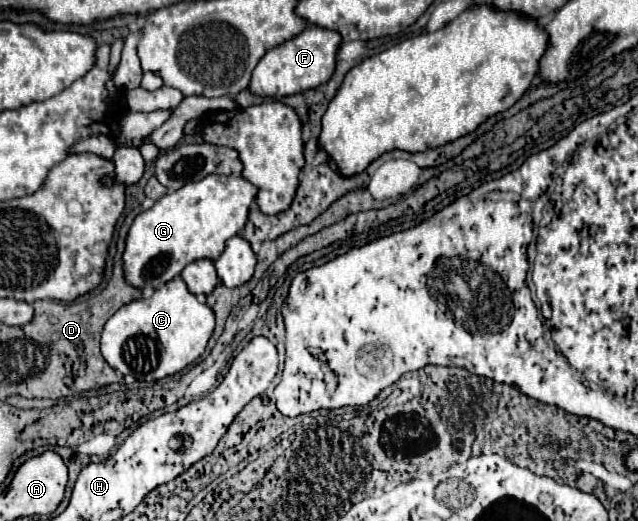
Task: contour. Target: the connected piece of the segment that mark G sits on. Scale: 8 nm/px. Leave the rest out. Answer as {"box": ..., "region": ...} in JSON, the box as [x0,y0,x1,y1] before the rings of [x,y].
{"box":[124,175,258,289],"region":[[[206,175],[202,181],[186,183],[182,189],[166,193],[152,209],[140,213],[128,231],[124,251],[126,281],[140,289],[146,285],[158,289],[178,277],[190,261],[216,261],[224,251],[226,239],[244,229],[250,203],[256,195],[258,187],[240,175]]]}

